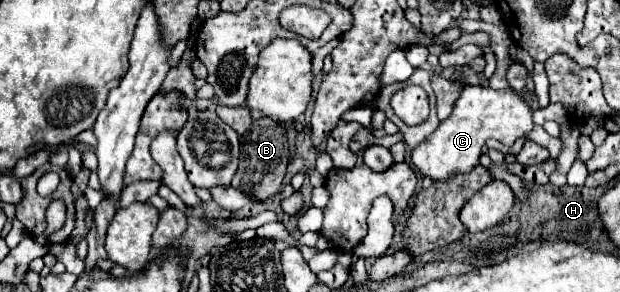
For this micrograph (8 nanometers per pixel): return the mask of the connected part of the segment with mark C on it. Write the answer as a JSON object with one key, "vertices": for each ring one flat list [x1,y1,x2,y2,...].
{"vertices":[[465,85,461,97,453,105,453,113,411,151,411,165,433,181,445,181,475,169,487,139,499,139,511,147,519,137,533,129,531,111,513,89,493,91,491,87]]}

